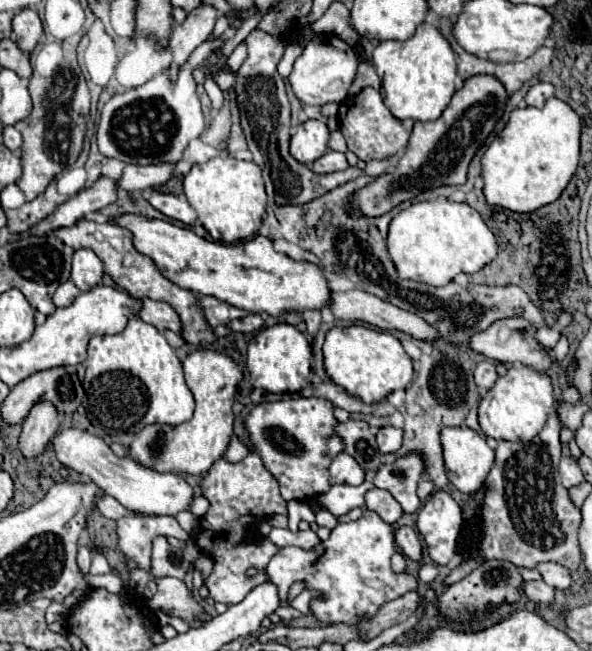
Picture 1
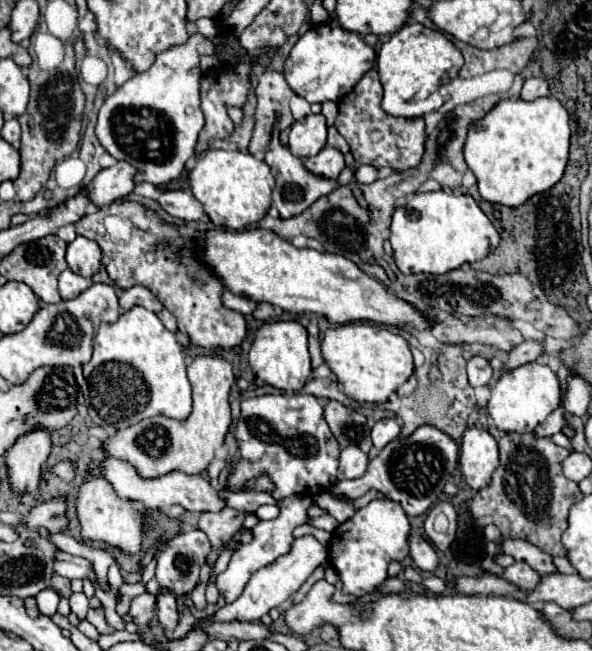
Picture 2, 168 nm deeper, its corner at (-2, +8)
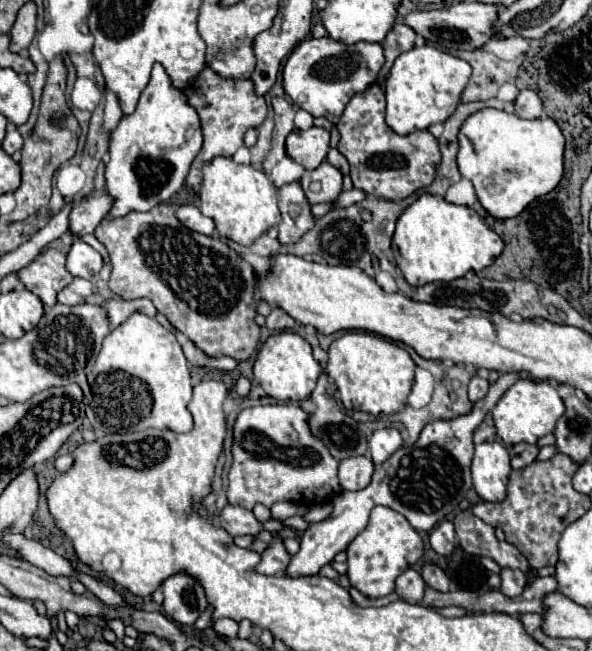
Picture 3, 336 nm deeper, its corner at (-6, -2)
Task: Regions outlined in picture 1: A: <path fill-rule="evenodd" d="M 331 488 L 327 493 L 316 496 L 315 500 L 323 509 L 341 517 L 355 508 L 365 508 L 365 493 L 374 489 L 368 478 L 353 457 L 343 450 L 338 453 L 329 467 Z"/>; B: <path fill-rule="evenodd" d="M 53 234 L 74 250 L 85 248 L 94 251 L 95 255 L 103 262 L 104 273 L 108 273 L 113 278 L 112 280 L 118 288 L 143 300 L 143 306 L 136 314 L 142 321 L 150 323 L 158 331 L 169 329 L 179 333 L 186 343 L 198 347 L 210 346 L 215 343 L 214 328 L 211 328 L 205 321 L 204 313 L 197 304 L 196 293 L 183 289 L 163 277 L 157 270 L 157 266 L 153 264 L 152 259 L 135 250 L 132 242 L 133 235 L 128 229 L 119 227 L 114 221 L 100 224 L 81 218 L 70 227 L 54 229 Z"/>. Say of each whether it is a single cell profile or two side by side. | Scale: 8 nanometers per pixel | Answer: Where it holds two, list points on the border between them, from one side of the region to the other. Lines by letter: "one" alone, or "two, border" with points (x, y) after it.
A: two, border (368, 478), (356, 485), (332, 484)
B: two, border (142, 299), (147, 297), (166, 302), (177, 313), (182, 323), (180, 334)

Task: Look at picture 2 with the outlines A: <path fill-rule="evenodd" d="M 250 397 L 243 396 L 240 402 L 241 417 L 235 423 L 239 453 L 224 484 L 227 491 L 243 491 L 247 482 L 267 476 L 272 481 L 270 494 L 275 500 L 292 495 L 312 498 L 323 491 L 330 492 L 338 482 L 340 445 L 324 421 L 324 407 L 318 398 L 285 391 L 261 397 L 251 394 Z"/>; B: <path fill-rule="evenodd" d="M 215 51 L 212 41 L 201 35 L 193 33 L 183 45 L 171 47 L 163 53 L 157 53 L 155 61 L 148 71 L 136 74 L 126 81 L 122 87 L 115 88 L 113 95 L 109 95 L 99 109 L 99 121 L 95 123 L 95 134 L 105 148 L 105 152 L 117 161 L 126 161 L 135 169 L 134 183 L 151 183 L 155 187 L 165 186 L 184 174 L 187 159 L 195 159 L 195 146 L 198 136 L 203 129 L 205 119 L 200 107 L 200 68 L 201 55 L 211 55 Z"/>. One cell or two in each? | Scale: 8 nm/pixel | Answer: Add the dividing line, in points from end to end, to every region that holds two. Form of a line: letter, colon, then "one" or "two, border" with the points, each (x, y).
A: one
B: one

